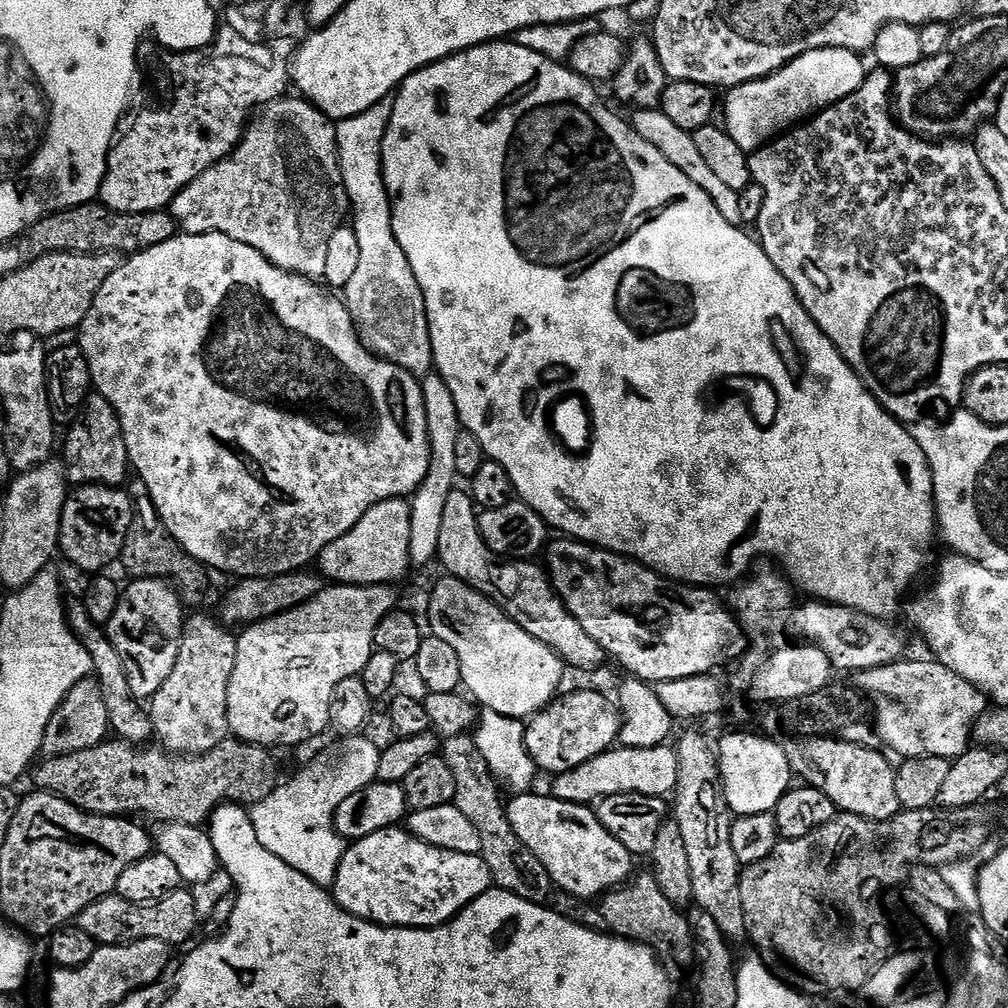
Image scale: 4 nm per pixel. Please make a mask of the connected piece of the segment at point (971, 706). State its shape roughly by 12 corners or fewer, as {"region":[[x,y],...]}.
{"region":[[935,658],[859,673],[902,758],[968,751],[990,700]]}

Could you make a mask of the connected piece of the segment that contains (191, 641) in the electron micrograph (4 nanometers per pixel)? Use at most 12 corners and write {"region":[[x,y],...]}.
{"region":[[187,617],[150,700],[159,743],[205,756],[230,736],[237,637]]}

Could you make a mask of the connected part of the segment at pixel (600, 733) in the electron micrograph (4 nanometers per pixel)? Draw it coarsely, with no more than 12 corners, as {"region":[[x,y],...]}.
{"region":[[572,692],[527,721],[541,773],[569,772],[620,739],[617,701]]}

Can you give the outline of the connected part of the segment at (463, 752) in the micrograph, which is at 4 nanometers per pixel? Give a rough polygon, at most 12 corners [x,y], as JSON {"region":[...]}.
{"region":[[475,735],[447,737],[456,808],[495,887],[547,905],[552,875],[514,834]]}

